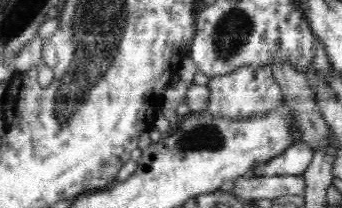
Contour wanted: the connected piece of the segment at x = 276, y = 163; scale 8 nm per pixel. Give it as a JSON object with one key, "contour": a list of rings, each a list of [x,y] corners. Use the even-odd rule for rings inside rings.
{"contour":[[[297,141],[291,147],[287,147],[281,155],[269,159],[248,175],[254,177],[302,175],[311,163],[313,155],[314,149],[310,145]]]}

